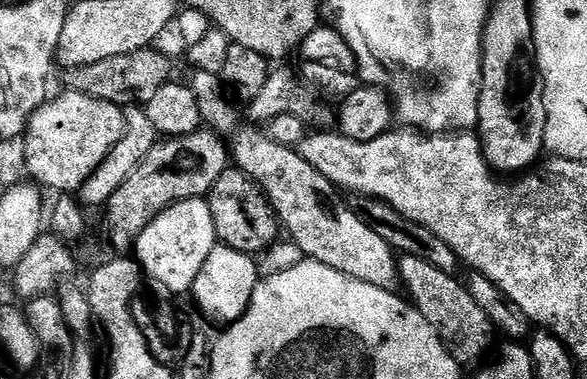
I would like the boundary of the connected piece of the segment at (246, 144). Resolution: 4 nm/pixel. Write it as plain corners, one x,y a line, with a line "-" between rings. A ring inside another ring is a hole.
240,129
233,135
232,141
230,137
230,157
235,168
254,179
258,187
262,187
277,217
280,218
283,232
292,236
293,243
304,252
301,254
305,258
322,263
326,267
334,267
334,271
342,271
342,275
358,279
362,283
370,283
374,287
393,291
401,288
398,257
388,246
386,239
381,239
372,228
366,227
366,223
362,223
362,219
358,219
358,215
350,211
341,190
332,185
330,179
322,175
322,171
314,171
314,167
310,167
310,163
306,163
306,159
302,159
302,155
293,146
274,143
264,131
255,133
252,129

